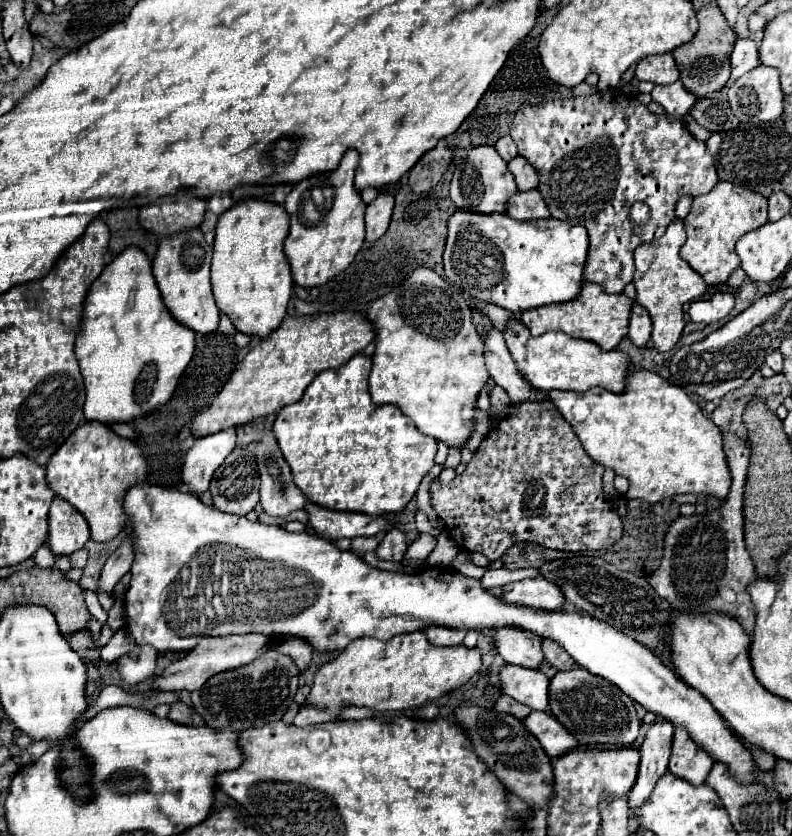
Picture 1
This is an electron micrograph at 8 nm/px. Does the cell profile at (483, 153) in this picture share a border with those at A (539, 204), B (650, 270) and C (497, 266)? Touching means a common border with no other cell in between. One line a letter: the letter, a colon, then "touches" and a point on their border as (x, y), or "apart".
A: touches (508, 200)
B: apart
C: touches (481, 213)

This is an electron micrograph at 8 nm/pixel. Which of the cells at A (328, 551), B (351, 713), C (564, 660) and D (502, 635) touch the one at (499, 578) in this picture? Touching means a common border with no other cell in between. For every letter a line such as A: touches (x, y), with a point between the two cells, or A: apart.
A: touches (482, 586)
B: apart
C: apart
D: apart

